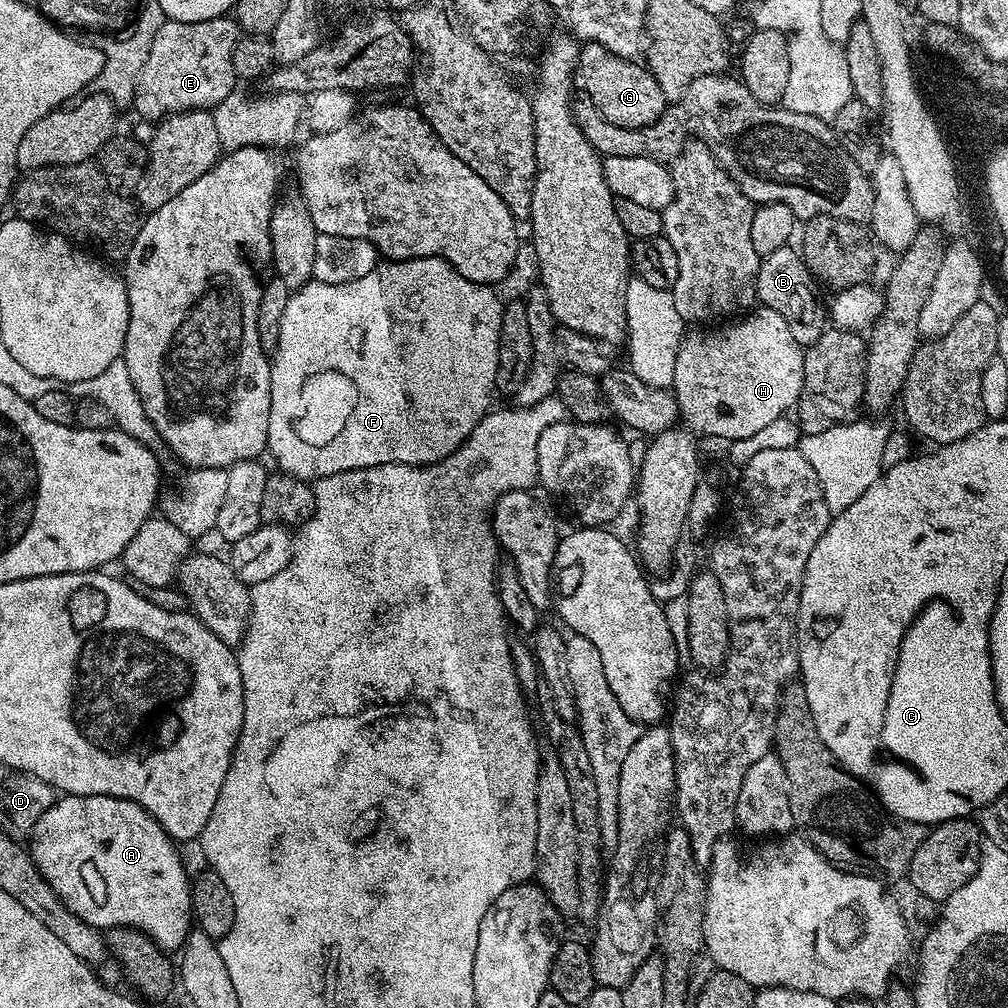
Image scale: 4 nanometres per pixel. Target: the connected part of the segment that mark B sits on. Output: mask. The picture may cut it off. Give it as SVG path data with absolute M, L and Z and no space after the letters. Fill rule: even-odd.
M792 246L774 250L774 254L766 254L756 271L757 301L763 307L776 310L783 316L795 341L803 346L818 342L826 327L826 308L816 301L815 287L817 285L814 283L809 261Z

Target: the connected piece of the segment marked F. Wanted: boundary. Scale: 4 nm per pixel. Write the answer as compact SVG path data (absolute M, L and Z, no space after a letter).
M439 256L430 258L414 258L413 260L384 260L377 262L374 270L370 274L365 274L363 278L358 278L358 282L342 282L341 284L327 284L317 280L309 280L303 287L295 289L289 295L286 302L286 311L282 313L282 326L278 334L278 346L276 351L271 353L270 363L272 373L270 374L270 426L268 427L268 446L267 451L272 452L276 459L275 467L281 472L297 476L300 480L315 482L326 478L330 474L342 474L346 470L358 470L359 468L369 468L379 464L409 464L410 466L424 466L425 464L437 464L442 458L454 454L458 446L462 446L468 440L469 434L478 426L478 422L490 410L488 399L494 396L494 385L496 382L496 367L498 366L498 346L500 345L500 327L502 326L502 314L504 313L504 304L502 300L496 297L497 289L486 284L475 284L469 280L464 280L454 266L440 259Z

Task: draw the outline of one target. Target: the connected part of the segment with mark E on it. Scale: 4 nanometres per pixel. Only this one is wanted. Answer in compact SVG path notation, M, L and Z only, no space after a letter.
M231 15L210 18L206 22L178 22L165 19L158 34L154 34L154 42L150 46L150 54L146 58L146 66L142 66L142 74L138 78L134 109L140 116L151 122L159 122L166 116L179 112L199 112L215 109L234 91L238 77L234 70L232 51L236 46L242 29Z

